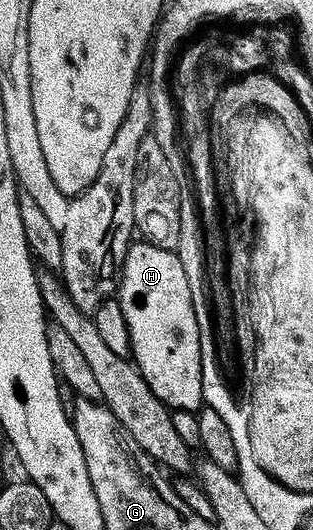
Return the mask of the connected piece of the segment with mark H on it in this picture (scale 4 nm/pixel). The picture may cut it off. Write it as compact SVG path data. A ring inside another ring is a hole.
M134 241L130 243L127 253L125 254L125 264L119 268L119 302L123 309L123 317L127 317L127 329L131 337L131 352L132 362L140 371L147 385L151 389L151 393L169 409L179 409L196 412L202 406L201 398L201 346L199 345L199 325L195 321L195 309L191 305L191 289L187 285L187 273L183 273L183 265L179 261L176 251L168 251L159 245L148 241Z

